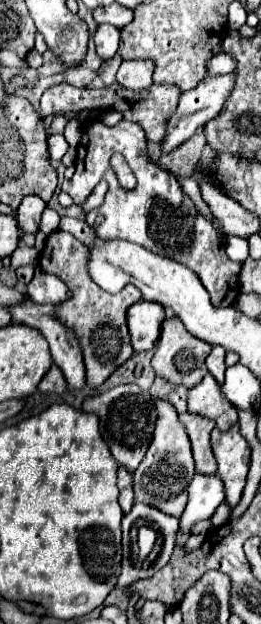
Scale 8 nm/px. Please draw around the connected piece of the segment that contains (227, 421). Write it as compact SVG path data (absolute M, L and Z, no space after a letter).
M209 373L203 377L203 381L199 385L189 389L187 411L215 421L215 425L221 431L229 429L231 425L235 425L239 421L237 409L227 401L227 397L221 393L219 383Z

